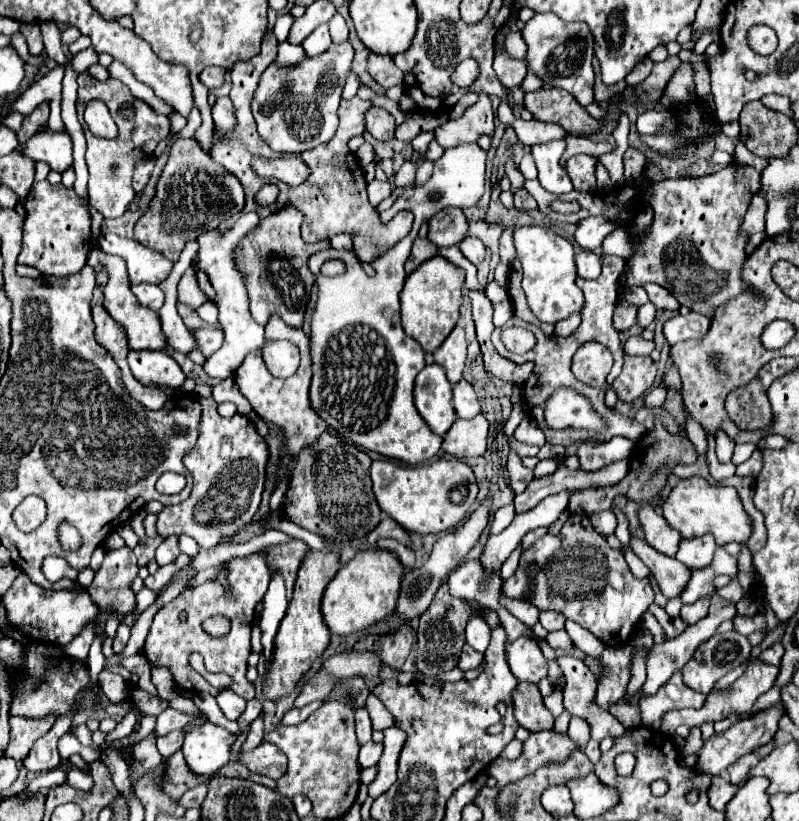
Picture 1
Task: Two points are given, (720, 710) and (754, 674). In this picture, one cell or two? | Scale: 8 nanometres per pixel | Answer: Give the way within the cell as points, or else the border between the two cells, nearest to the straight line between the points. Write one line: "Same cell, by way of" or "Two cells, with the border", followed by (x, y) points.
Same cell, by way of (718, 708)

